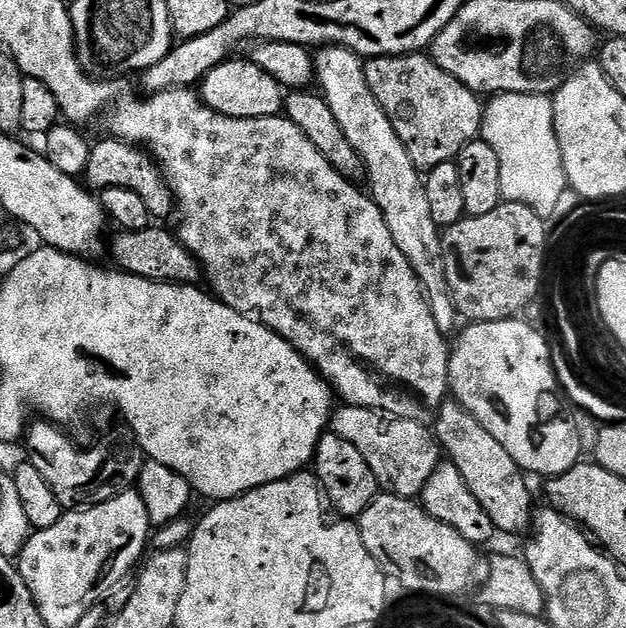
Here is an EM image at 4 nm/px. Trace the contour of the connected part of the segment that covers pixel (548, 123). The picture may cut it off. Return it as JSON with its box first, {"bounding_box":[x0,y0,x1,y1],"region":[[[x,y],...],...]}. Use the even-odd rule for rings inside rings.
{"bounding_box":[481,92,569,219],"region":[[[512,92],[496,93],[490,100],[483,111],[481,138],[497,153],[503,200],[527,205],[539,217],[552,219],[569,188],[557,142],[554,101],[548,96]]]}

